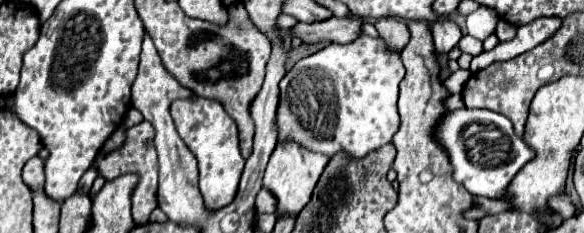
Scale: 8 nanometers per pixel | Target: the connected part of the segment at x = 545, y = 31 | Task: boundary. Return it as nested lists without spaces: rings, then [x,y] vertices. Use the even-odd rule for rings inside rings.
[[[541,16],[541,20],[533,20],[521,28],[517,28],[517,36],[509,42],[499,42],[493,50],[489,52],[481,52],[479,56],[475,56],[471,60],[471,72],[477,72],[497,60],[509,60],[515,58],[531,48],[535,48],[537,44],[541,44],[543,40],[547,40],[555,30],[559,30],[561,26],[561,18],[557,16]]]

